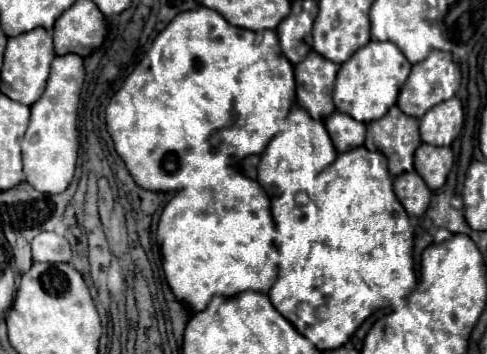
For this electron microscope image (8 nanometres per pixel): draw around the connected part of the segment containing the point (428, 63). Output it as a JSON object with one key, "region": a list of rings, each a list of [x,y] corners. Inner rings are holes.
{"region":[[[433,50],[423,62],[419,62],[419,64],[415,64],[411,68],[411,74],[409,74],[407,82],[401,88],[401,92],[399,92],[397,106],[405,114],[415,116],[415,118],[421,118],[435,104],[439,104],[439,102],[449,100],[451,96],[455,96],[457,90],[459,90],[459,86],[461,86],[461,70],[459,70],[457,62],[453,62],[453,58],[451,58],[449,52]]]}

